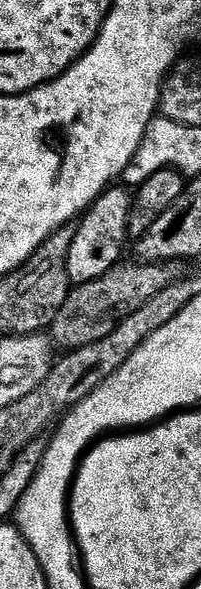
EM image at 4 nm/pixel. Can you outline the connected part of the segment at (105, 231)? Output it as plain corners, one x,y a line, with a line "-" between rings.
111,185
86,208
73,228
72,245
68,249
68,277
71,284
91,283
104,273
119,266
122,246
130,230
130,204
132,195
125,186

